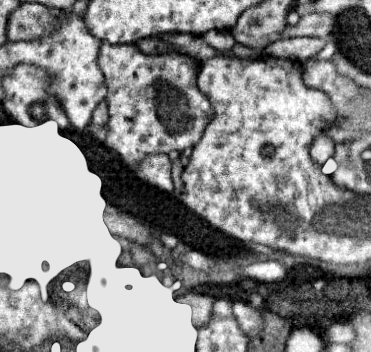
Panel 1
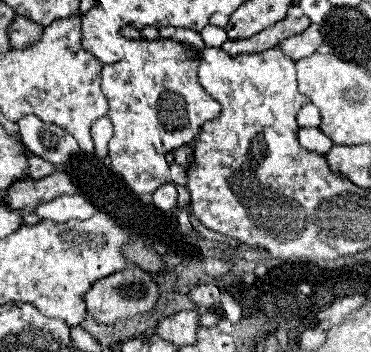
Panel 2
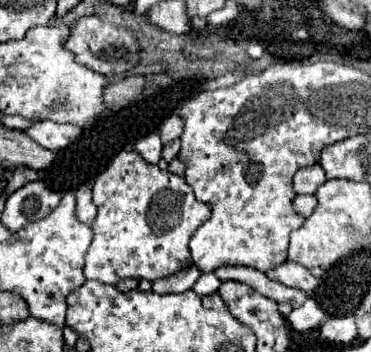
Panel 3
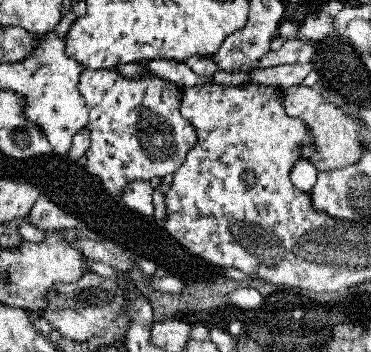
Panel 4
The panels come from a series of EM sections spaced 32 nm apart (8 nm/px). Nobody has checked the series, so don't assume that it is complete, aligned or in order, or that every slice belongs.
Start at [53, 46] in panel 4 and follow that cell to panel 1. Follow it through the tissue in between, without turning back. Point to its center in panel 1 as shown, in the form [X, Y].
[72, 56]

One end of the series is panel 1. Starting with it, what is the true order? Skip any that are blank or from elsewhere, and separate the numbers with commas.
1, 4, 3, 2

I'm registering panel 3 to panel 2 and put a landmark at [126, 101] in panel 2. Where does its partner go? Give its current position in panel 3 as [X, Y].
[109, 242]

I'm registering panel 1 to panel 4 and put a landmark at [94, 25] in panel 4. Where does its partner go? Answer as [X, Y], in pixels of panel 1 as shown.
[111, 0]

